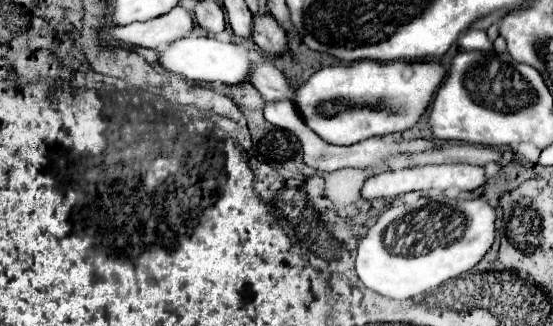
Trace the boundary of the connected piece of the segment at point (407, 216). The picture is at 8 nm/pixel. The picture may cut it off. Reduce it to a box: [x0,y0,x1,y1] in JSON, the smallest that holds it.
[356,198,496,300]

